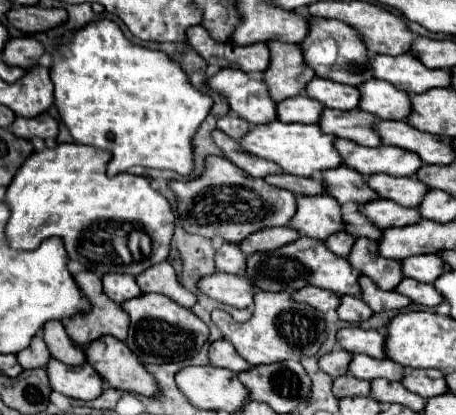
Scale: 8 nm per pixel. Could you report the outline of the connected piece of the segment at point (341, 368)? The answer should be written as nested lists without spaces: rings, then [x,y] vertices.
[[[333,349],[331,353],[319,357],[319,369],[323,369],[331,377],[341,377],[347,373],[349,361],[351,361],[351,353],[343,349]]]

